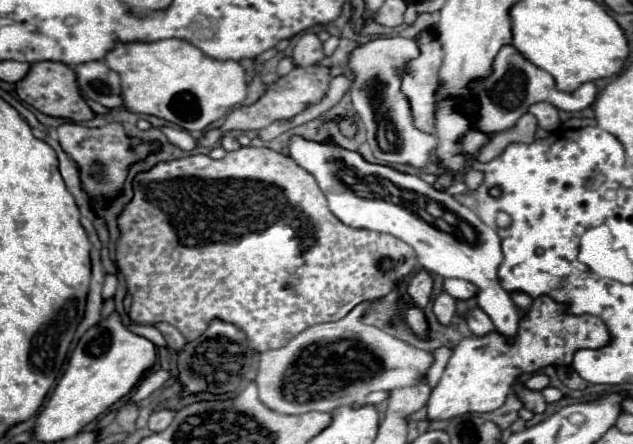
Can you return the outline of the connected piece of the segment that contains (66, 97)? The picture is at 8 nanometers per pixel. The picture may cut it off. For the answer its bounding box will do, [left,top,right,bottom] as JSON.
[16,60,94,120]

